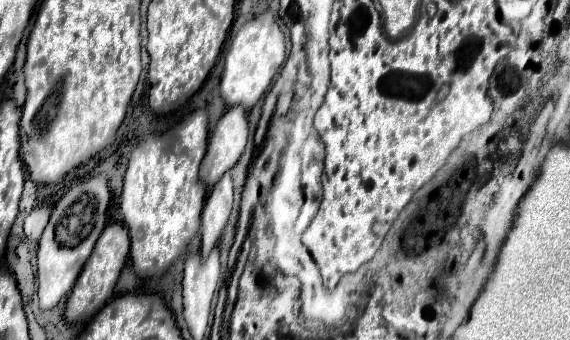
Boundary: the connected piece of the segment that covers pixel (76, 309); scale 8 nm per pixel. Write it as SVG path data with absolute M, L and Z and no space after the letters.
M112 223L108 225L92 255L88 257L88 263L84 265L84 271L80 273L68 301L66 301L66 311L64 311L64 319L68 323L84 323L84 321L90 321L96 311L100 311L100 307L104 307L104 303L110 301L112 293L114 293L114 285L118 281L118 275L126 263L126 257L128 257L128 251L130 251L130 239L128 239L128 229L122 225L122 223Z

